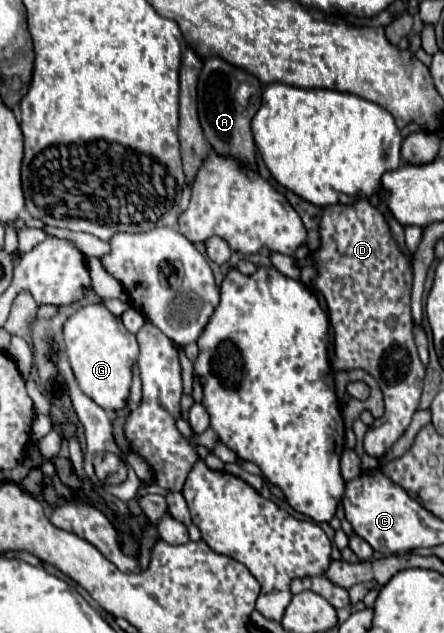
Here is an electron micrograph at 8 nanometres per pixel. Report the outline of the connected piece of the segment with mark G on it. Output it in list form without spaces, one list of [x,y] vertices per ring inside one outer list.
[[[86,304],[64,322],[64,344],[82,392],[104,410],[124,408],[132,384],[132,362],[138,356],[138,342],[124,328],[120,316],[114,316],[104,304]]]

